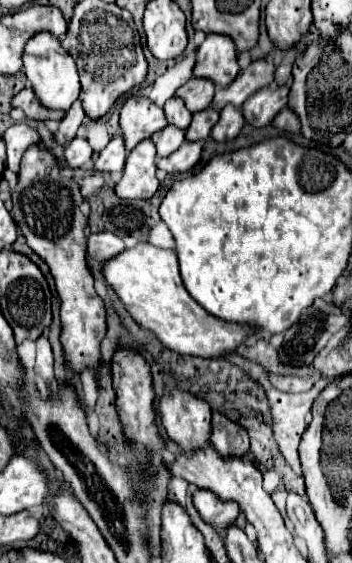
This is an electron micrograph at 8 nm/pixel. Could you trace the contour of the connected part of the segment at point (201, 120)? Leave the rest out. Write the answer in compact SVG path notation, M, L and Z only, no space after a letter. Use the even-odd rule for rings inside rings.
M212 107L194 113L194 119L190 123L190 127L186 129L186 141L204 141L208 139L212 127L218 121L218 111L214 111Z

